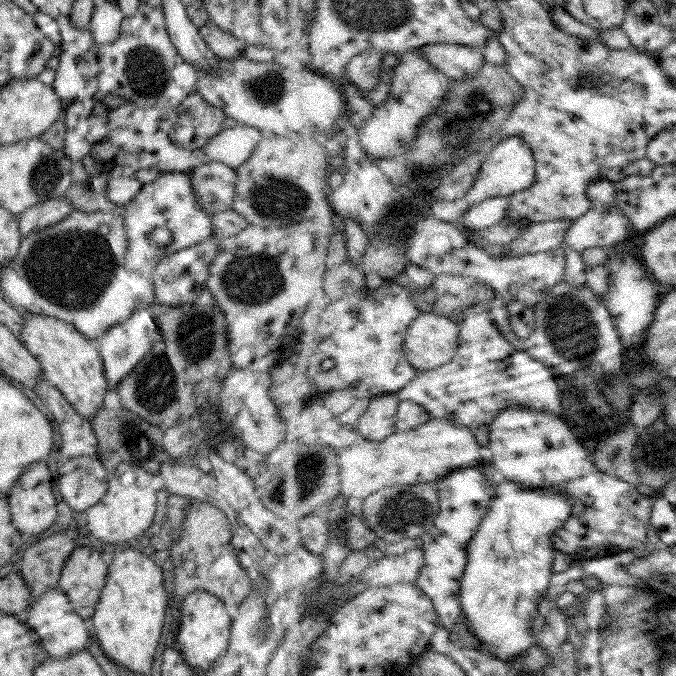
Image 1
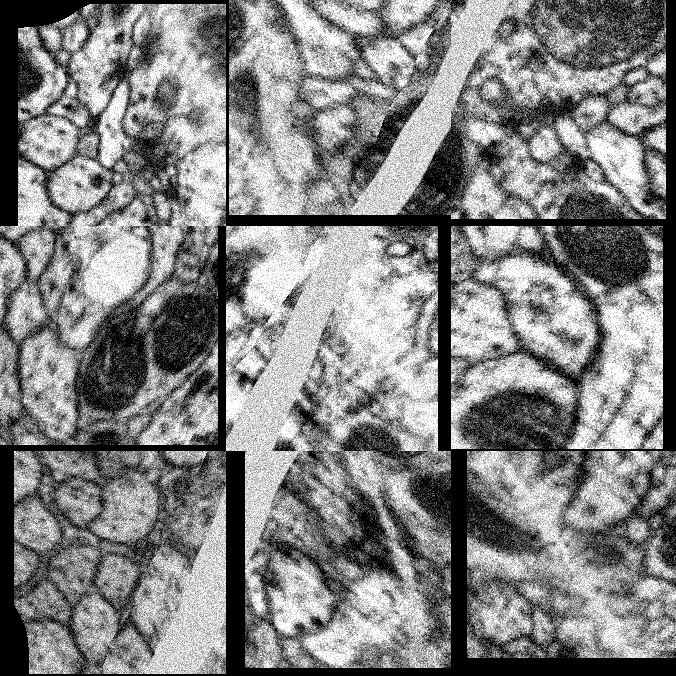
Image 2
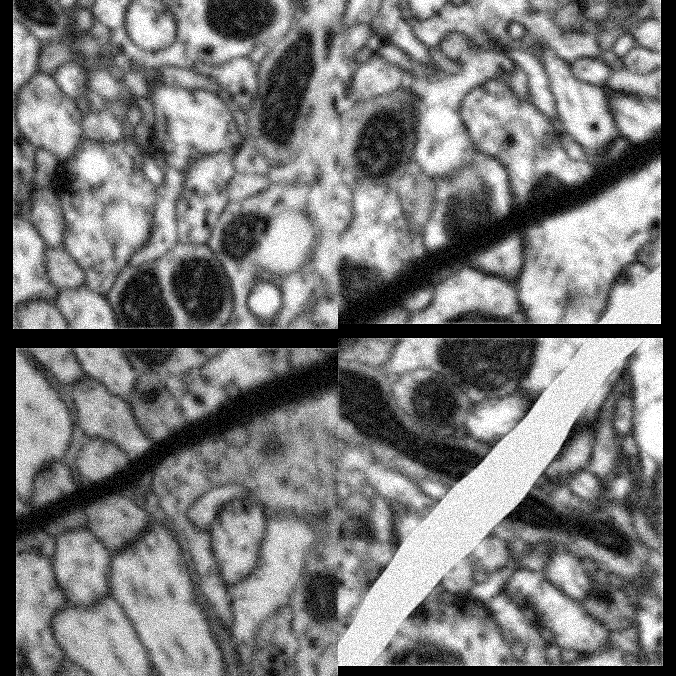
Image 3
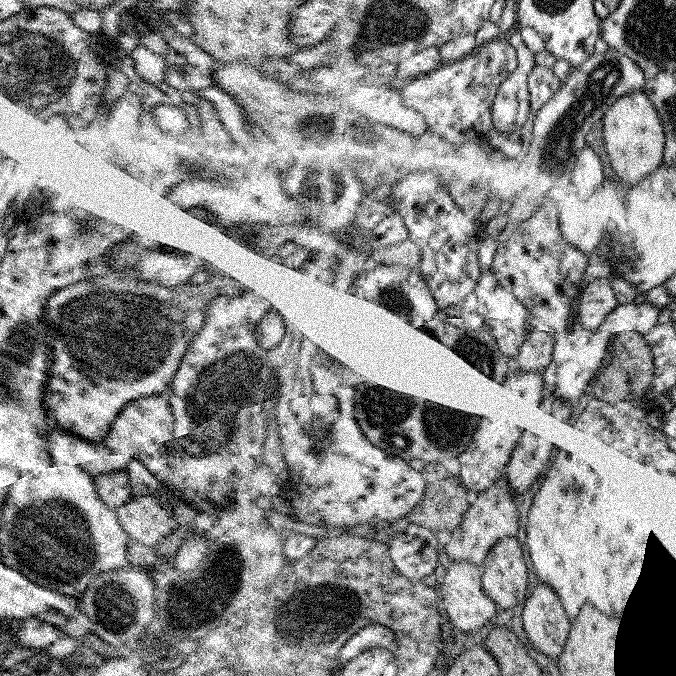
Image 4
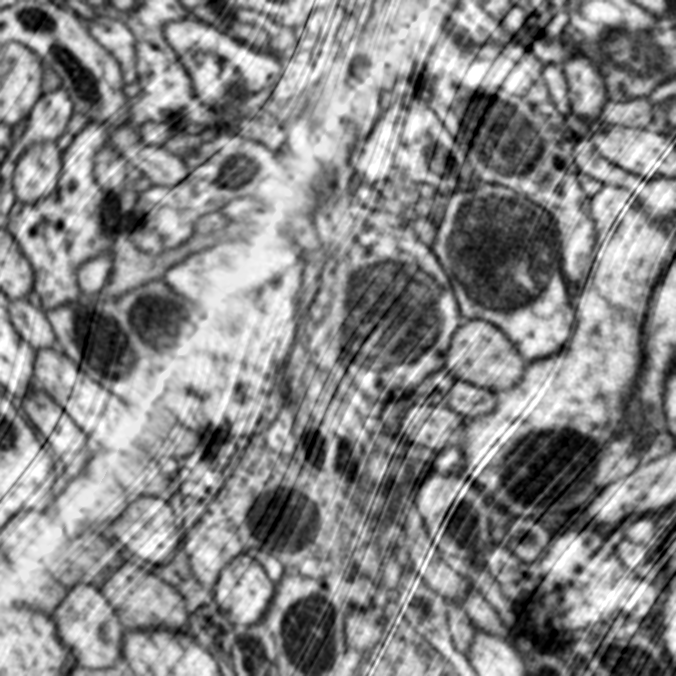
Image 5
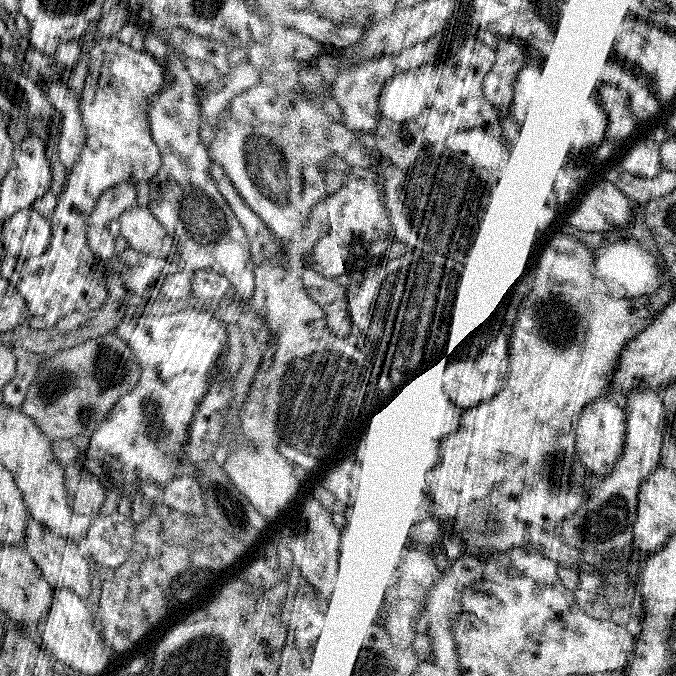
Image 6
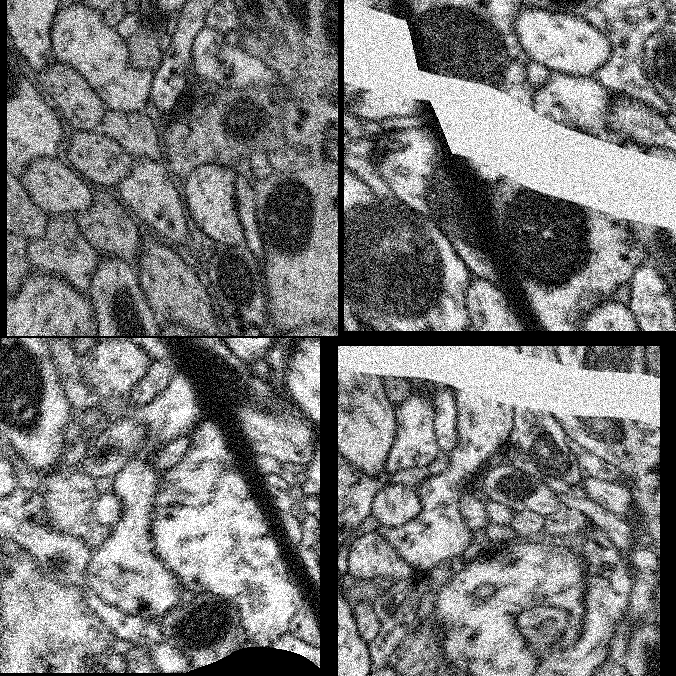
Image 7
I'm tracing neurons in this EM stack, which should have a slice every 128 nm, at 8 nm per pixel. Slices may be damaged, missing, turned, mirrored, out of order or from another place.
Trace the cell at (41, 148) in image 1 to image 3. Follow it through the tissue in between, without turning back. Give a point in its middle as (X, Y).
(44, 114)

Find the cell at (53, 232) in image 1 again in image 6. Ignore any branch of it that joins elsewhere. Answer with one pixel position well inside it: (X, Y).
(65, 279)

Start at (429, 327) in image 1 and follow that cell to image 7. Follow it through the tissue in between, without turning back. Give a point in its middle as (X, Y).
(496, 319)

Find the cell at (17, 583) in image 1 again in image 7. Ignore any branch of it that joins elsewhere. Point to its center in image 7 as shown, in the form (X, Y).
(64, 249)

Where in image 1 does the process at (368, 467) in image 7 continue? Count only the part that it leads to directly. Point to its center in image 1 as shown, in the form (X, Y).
(22, 110)

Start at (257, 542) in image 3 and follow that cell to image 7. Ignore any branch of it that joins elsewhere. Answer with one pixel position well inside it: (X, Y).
(212, 201)

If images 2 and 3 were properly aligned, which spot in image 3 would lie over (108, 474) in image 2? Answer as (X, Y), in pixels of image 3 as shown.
(134, 421)

